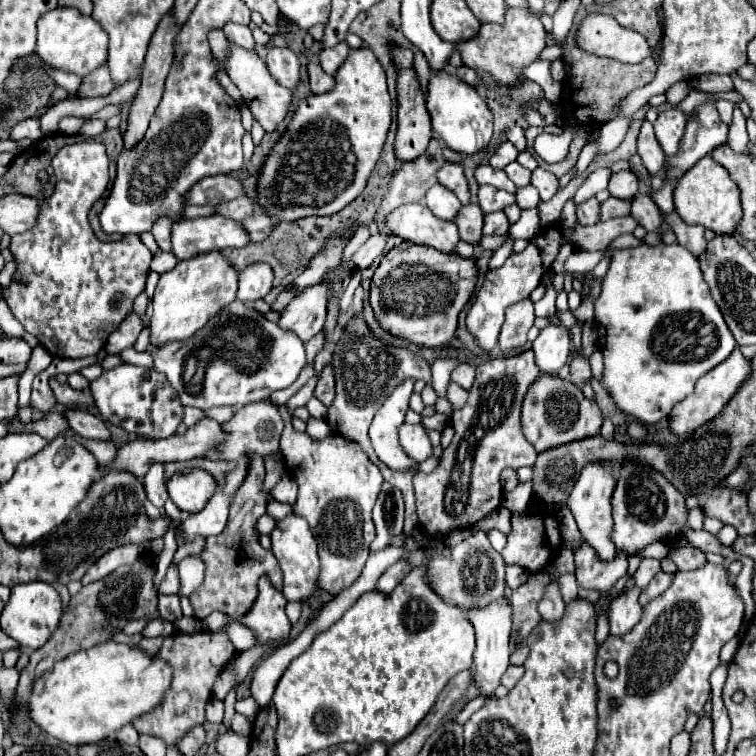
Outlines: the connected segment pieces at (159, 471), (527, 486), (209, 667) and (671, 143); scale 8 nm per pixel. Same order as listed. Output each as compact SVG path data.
M163 463L151 465L149 473L143 479L143 485L145 485L145 491L147 491L149 501L155 507L159 507L159 509L163 509L163 503L169 499L167 485L165 483L167 483L167 479L165 479L165 465Z
M532 480L527 483L519 483L513 491L504 494L502 506L505 506L510 511L522 511L529 504L532 493Z
M223 625L217 631L199 631L193 635L173 633L163 639L163 645L157 655L163 661L169 661L173 669L173 681L165 701L157 709L145 713L145 717L137 717L137 721L131 721L131 725L139 733L161 737L169 747L173 747L191 727L201 725L205 721L205 705L211 699L213 681L235 653L235 647L227 637L225 629L227 625Z
M671 109L671 111L665 111L665 113L659 113L657 121L655 121L655 135L657 135L657 141L659 145L663 147L665 155L671 157L679 151L679 145L681 145L681 137L685 133L685 113L679 111L679 109Z

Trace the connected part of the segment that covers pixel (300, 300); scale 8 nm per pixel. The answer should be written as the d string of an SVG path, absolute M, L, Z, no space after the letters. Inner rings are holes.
M323 283L305 289L299 297L295 297L287 305L277 325L281 325L281 329L295 333L303 343L309 341L313 335L317 335L323 329L327 315L327 299L325 299L327 291L329 287Z

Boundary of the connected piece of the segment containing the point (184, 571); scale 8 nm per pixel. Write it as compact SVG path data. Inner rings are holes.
M185 557L179 563L179 577L181 577L181 593L179 595L189 595L193 589L201 585L205 579L205 563L199 557Z

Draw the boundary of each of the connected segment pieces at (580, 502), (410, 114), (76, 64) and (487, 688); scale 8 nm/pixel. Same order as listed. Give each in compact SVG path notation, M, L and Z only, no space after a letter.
M593 461L593 463L585 465L585 469L579 475L579 481L575 483L575 487L567 499L567 507L571 509L585 543L589 543L597 551L597 555L605 561L613 559L617 553L617 549L611 541L611 531L613 531L611 493L613 493L613 487L615 487L615 465L611 461Z
M395 49L395 63L399 69L399 79L397 79L397 101L399 101L399 111L397 111L397 135L395 135L395 157L403 163L415 161L421 153L425 153L427 143L431 139L431 117L425 107L425 99L417 81L417 75L413 71L413 51L411 49Z
M57 7L37 21L37 55L55 69L85 77L107 59L107 45L109 37L101 25L91 15L81 15L79 9Z
M499 599L495 603L491 603L485 609L471 609L467 611L469 621L475 627L477 633L477 649L475 649L475 661L473 661L473 669L475 669L475 685L479 689L479 695L491 697L493 691L501 685L501 675L507 671L509 667L509 637L511 637L511 605L505 599Z

